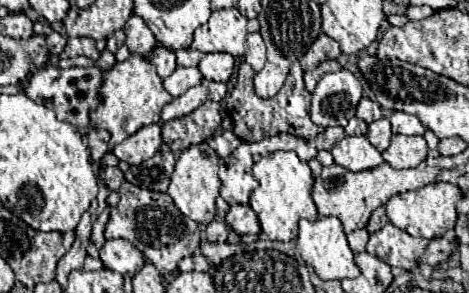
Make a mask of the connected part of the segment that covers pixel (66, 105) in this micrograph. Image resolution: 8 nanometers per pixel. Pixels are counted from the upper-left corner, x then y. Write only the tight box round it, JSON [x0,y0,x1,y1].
[26,66,102,134]

